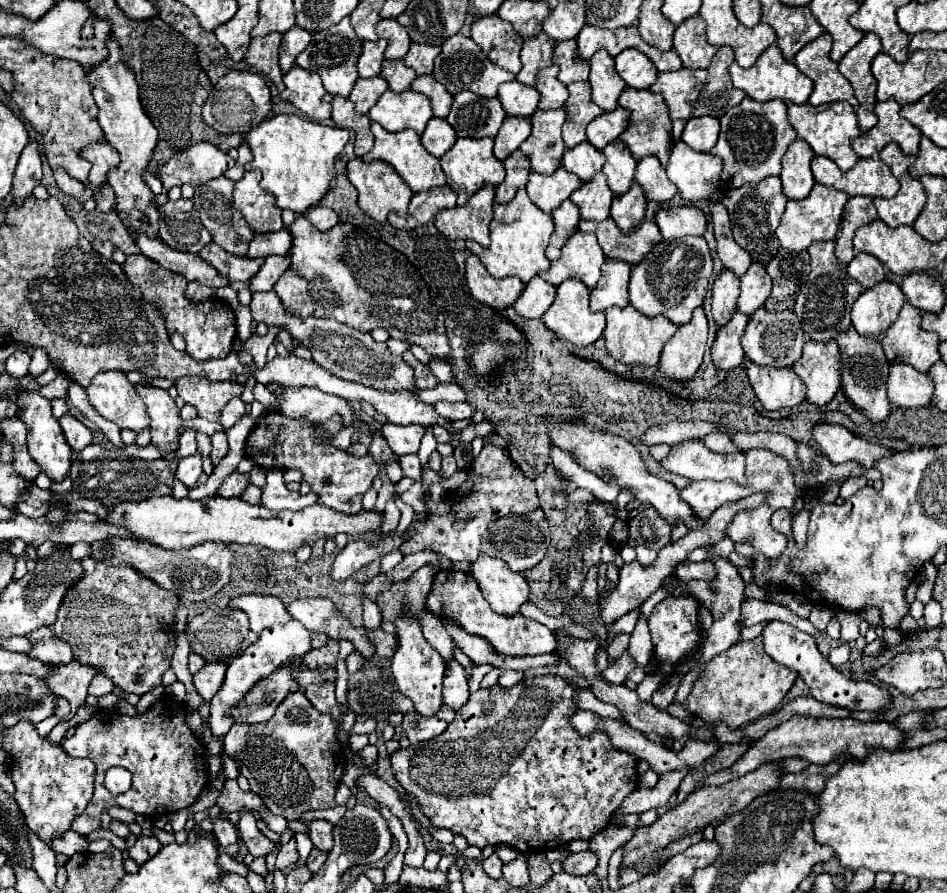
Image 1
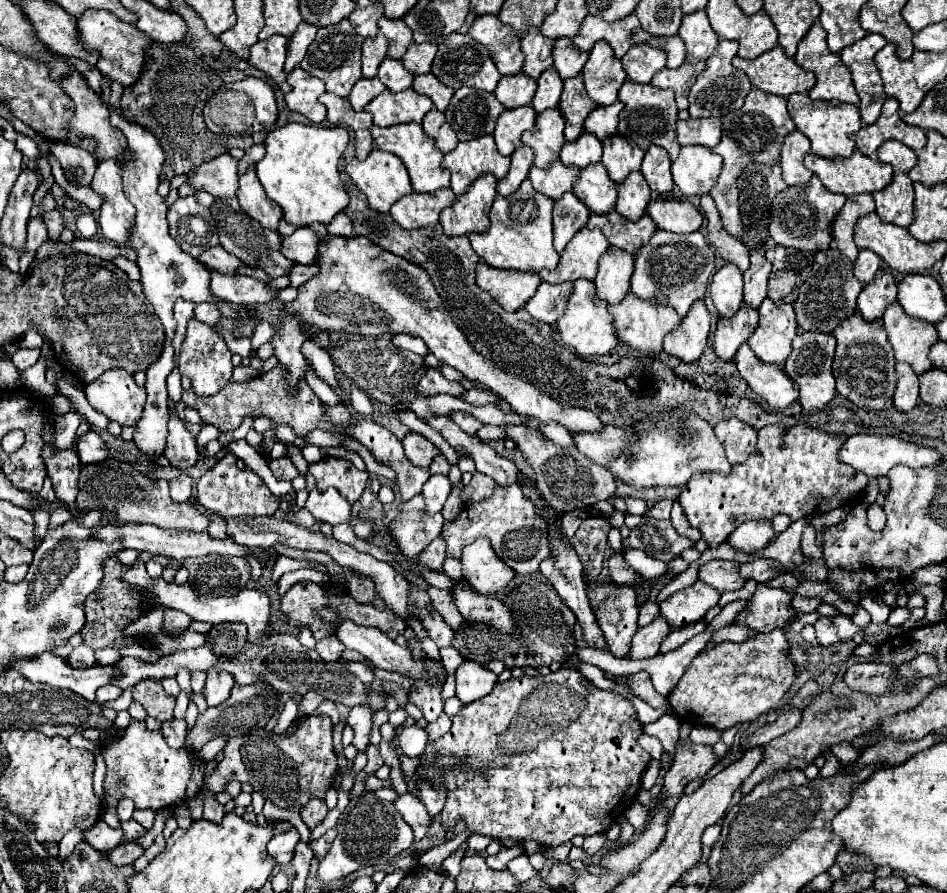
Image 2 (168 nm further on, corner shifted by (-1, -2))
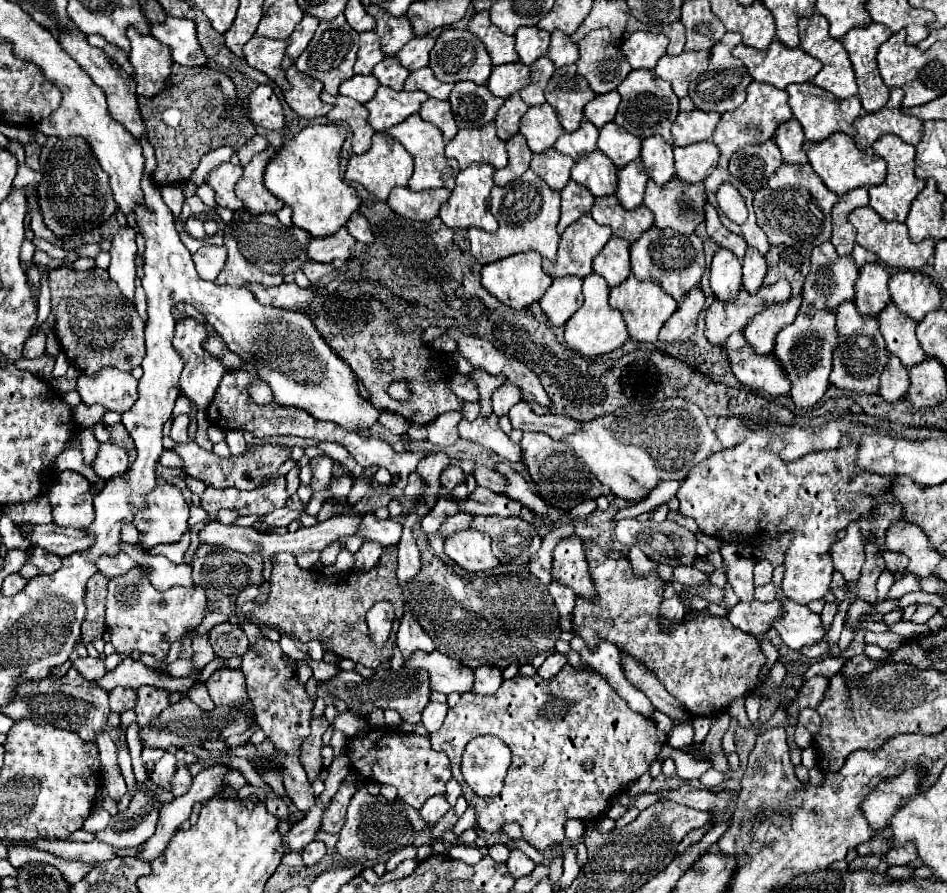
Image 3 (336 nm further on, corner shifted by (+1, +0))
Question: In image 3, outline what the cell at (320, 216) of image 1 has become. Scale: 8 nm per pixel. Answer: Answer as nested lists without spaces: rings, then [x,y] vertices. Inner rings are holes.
[[[354,214],[354,216],[346,222],[346,230],[348,230],[348,234],[350,234],[354,240],[358,240],[358,242],[362,242],[362,244],[370,244],[370,242],[372,242],[370,224],[368,224],[368,220],[366,220],[364,216],[360,216],[360,214]]]

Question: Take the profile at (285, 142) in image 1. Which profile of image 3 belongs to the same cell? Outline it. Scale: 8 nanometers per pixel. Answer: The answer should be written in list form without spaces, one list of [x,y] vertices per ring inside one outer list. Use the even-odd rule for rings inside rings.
[[[336,124],[306,126],[290,138],[266,164],[264,186],[286,206],[292,208],[292,222],[310,236],[322,238],[338,232],[358,210],[360,198],[356,190],[340,178],[338,158],[346,138],[346,128]]]

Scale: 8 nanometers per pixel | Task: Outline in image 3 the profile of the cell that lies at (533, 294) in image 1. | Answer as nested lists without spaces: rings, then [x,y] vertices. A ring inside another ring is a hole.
[[[564,276],[554,278],[552,286],[540,298],[540,308],[552,324],[562,326],[580,308],[582,300],[582,280],[576,276]]]

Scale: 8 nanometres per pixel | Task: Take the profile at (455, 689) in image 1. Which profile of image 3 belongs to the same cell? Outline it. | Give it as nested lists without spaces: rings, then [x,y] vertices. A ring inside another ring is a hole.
[[[480,666],[474,670],[474,686],[472,692],[476,694],[494,694],[502,684],[502,670],[496,666]]]

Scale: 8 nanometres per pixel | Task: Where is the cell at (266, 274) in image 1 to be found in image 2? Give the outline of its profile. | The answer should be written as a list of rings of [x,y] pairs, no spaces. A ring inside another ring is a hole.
[[[294,264],[294,268],[290,270],[290,282],[292,282],[292,286],[302,286],[302,284],[306,284],[308,280],[312,280],[316,274],[318,274],[318,264],[310,264],[310,266],[304,266],[304,264]]]

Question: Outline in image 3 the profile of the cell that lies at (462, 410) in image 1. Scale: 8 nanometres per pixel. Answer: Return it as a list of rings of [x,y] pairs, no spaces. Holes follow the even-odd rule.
[[[496,414],[480,416],[474,422],[462,418],[462,422],[458,424],[458,432],[462,438],[482,444],[486,450],[498,454],[508,462],[518,462],[522,456],[520,444],[510,442],[510,438],[500,430]]]

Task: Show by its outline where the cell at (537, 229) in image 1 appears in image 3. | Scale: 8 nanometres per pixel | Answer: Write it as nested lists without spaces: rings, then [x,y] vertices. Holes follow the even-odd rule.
[[[526,170],[518,180],[514,180],[508,186],[494,186],[490,196],[490,212],[498,220],[500,228],[494,234],[488,234],[484,230],[468,230],[470,248],[474,258],[480,264],[490,264],[520,252],[538,252],[544,258],[556,260],[556,248],[558,248],[558,232],[556,224],[560,218],[560,192],[554,192],[548,188],[548,184],[536,176],[532,170]]]

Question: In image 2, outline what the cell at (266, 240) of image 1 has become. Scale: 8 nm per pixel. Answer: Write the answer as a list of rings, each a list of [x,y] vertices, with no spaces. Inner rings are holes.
[[[298,228],[292,236],[284,236],[282,252],[286,252],[286,258],[300,264],[314,264],[318,260],[320,242],[322,236],[312,228]]]

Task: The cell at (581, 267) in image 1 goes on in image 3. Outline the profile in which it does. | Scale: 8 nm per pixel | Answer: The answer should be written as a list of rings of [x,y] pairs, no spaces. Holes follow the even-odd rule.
[[[590,214],[582,216],[580,220],[572,222],[564,234],[560,236],[558,244],[558,258],[556,264],[542,260],[542,268],[552,278],[556,276],[578,276],[584,278],[592,274],[592,260],[610,240],[612,230],[592,220]]]

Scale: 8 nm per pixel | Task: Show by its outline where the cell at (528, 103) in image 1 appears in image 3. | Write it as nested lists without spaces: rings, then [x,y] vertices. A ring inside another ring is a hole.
[[[522,62],[494,66],[488,78],[488,90],[494,96],[510,98],[514,92],[520,92],[522,88],[528,86],[528,78],[530,78],[530,68],[522,66]]]

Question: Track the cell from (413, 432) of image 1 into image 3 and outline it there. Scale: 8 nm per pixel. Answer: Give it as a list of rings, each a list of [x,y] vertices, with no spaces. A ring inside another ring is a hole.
[[[426,452],[426,456],[420,460],[416,472],[430,484],[430,488],[422,494],[422,498],[426,498],[428,506],[432,508],[436,504],[436,492],[440,486],[440,472],[452,462],[452,458],[444,452]]]

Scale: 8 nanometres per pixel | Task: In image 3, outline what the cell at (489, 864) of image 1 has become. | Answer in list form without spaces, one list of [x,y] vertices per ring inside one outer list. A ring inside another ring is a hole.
[[[494,844],[494,846],[488,848],[488,856],[492,860],[496,860],[496,862],[506,862],[508,860],[508,854],[510,854],[510,850],[504,844]]]

